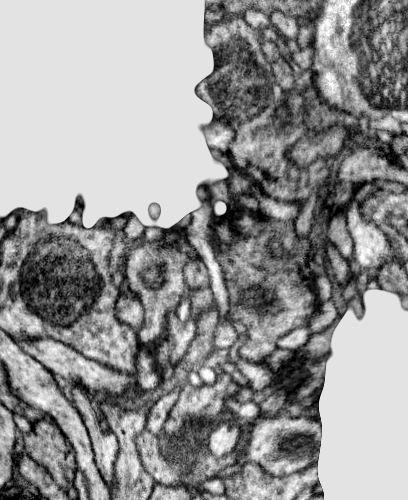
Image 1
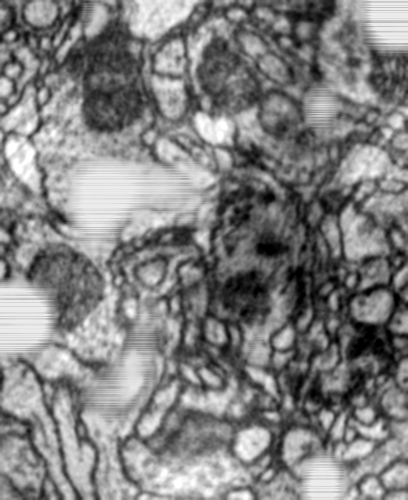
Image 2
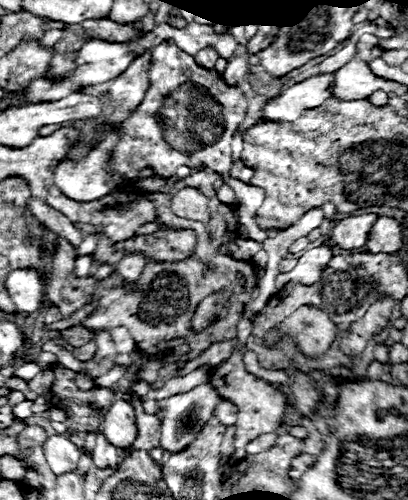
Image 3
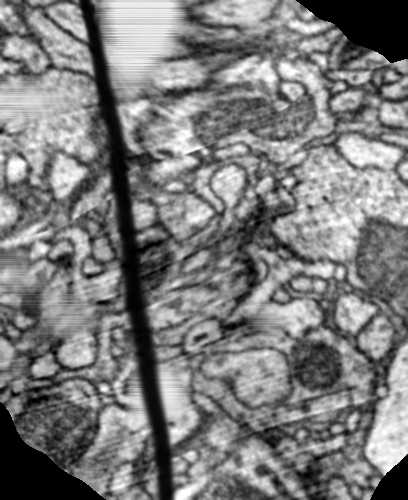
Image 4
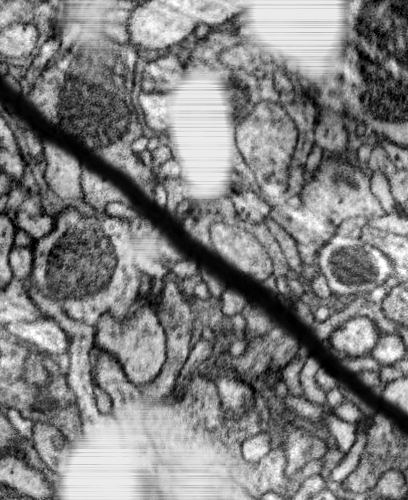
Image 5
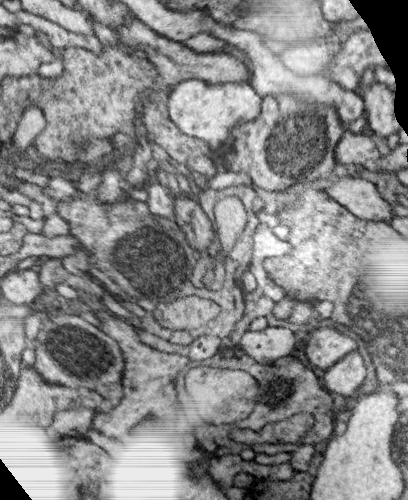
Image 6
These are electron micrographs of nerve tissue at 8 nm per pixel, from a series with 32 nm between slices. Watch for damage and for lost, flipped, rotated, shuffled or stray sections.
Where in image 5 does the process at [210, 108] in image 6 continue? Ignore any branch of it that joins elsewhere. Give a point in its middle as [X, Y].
[138, 340]

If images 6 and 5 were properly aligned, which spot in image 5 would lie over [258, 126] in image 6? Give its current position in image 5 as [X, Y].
[106, 299]

